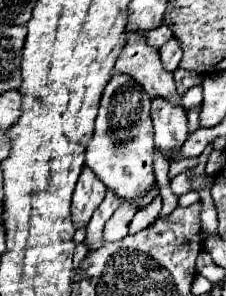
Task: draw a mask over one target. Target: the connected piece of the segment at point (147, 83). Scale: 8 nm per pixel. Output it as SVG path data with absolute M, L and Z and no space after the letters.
M140 34L128 36L128 42L116 60L114 70L132 76L148 92L150 98L162 96L170 98L172 102L180 102L172 72L164 70L158 50L152 48Z

